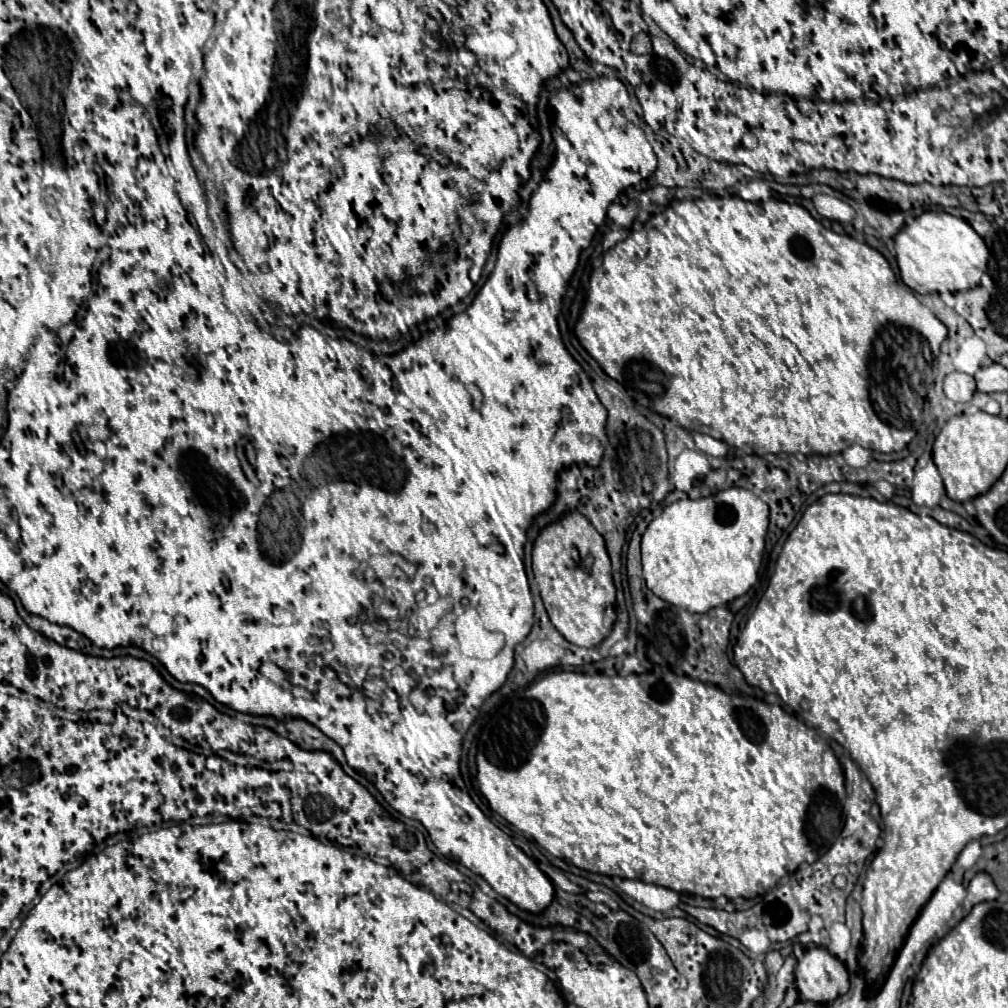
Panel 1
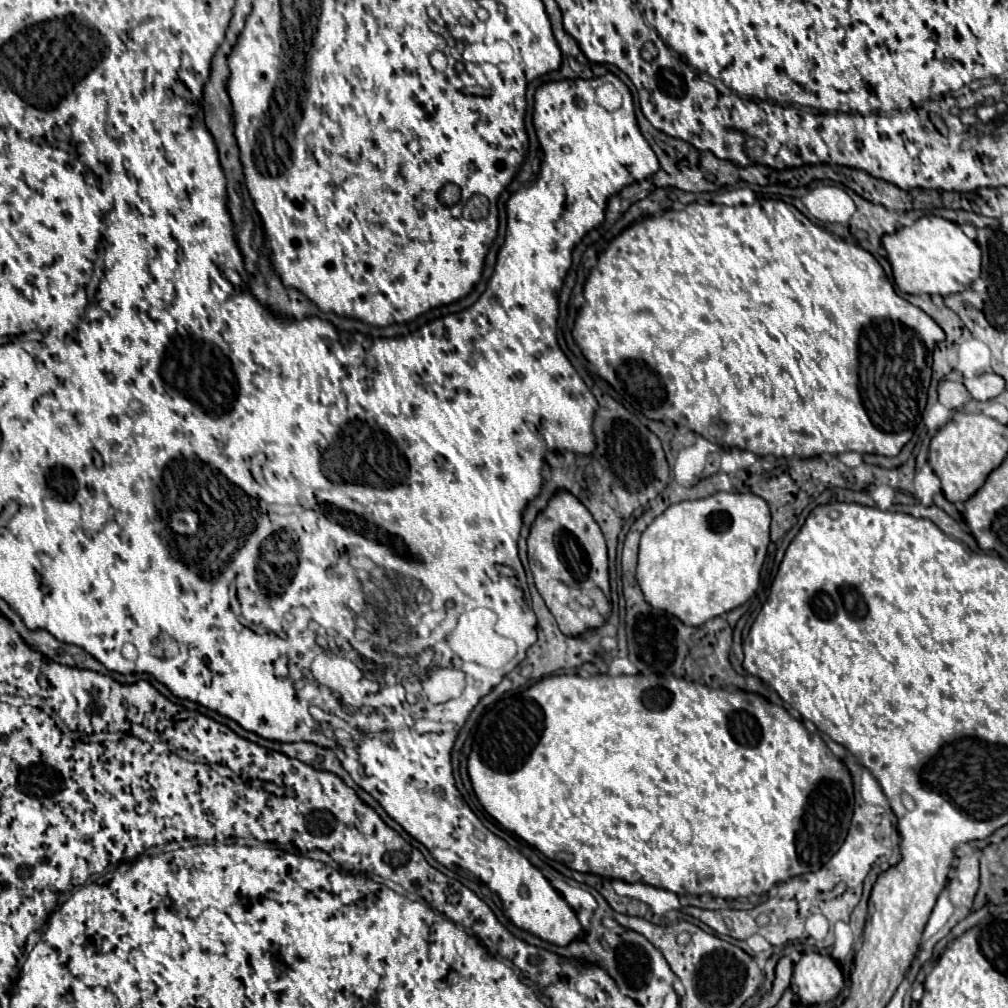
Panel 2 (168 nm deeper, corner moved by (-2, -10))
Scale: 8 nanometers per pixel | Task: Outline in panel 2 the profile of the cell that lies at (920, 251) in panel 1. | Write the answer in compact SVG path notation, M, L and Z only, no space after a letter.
M924 215L910 227L898 227L894 233L884 235L882 247L892 265L894 283L898 283L898 289L904 293L936 293L944 297L968 289L980 275L980 249L976 241L968 239L956 223L936 215Z

